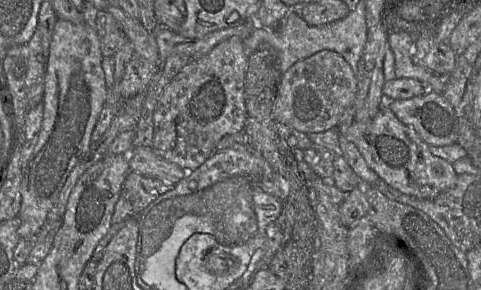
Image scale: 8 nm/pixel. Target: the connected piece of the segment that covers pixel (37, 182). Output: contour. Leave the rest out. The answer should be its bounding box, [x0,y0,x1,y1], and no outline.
[18,19,108,238]

